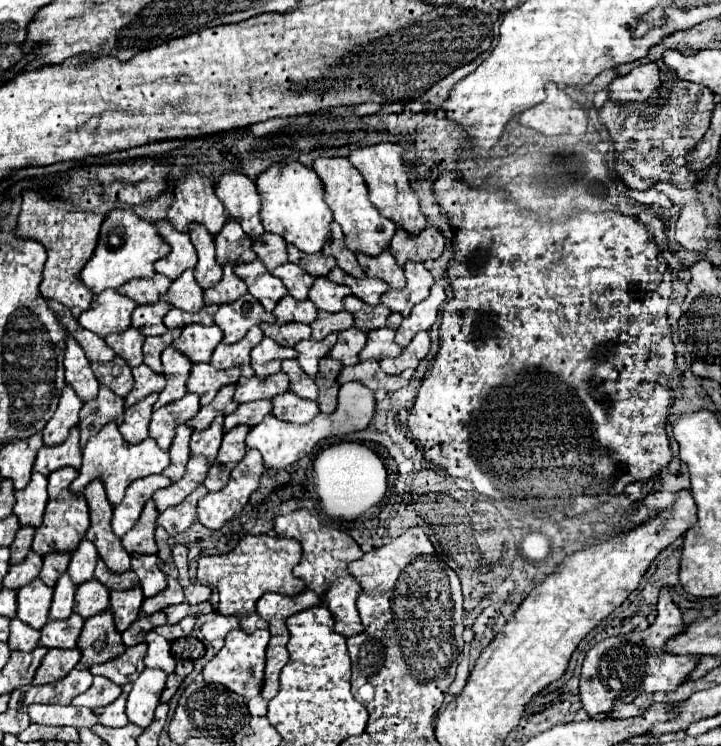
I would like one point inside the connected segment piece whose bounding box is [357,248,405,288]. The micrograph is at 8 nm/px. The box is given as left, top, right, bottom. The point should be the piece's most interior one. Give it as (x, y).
(383, 266)

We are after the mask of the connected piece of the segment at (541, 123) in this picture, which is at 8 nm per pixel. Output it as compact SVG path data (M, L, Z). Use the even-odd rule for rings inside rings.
M547 84L547 100L521 112L519 124L545 136L585 134L587 116L579 102L571 100L555 84Z

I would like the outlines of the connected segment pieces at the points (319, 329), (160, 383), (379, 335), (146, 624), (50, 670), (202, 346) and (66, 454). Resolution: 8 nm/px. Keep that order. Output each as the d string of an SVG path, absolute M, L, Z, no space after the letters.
M319 310L319 316L311 324L311 330L313 330L315 340L323 340L327 334L343 332L351 326L353 326L353 316L347 310L341 310L341 312L323 312L323 310Z
M145 364L135 366L133 368L133 378L135 378L135 386L133 390L125 396L125 408L133 406L135 402L143 400L147 394L151 392L161 392L165 388L165 378L163 374L153 372L151 368L147 368Z
M393 312L387 318L387 326L385 328L367 332L367 346L361 350L359 358L361 360L369 360L369 358L381 360L381 358L387 358L387 356L399 356L403 348L399 344L395 344L393 338L395 338L395 330L401 324L401 320L403 320L403 316Z
M155 612L155 614L151 614L151 616L139 616L139 618L123 632L123 644L125 644L125 646L135 646L135 644L143 642L143 636L145 636L149 630L153 630L153 628L165 624L165 622L167 622L167 616L165 616L163 612Z
M53 648L53 650L49 650L47 656L43 658L35 678L33 678L33 684L53 684L55 680L61 680L77 666L79 658L81 658L79 648L73 648L73 650Z
M189 324L183 326L181 336L173 342L177 350L181 350L185 356L189 356L191 362L209 362L213 348L221 342L221 330L213 326L203 324Z
M79 426L71 428L67 440L57 446L43 446L37 454L33 470L49 476L53 470L63 466L81 466L81 444L79 444Z

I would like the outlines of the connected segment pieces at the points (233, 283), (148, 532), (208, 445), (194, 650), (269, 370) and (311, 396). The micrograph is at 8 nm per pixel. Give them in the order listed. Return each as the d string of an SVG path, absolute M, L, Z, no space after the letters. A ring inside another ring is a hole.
M233 264L223 266L223 278L205 290L205 304L227 304L247 292L247 286L233 272Z
M149 500L141 512L141 518L137 520L135 528L131 528L123 538L123 546L125 550L131 552L139 552L139 554L155 554L157 552L157 544L153 540L153 530L155 530L155 520L159 516L159 510L155 508L155 500Z
M217 416L209 428L193 432L191 454L203 454L207 456L209 464L213 464L221 448L221 440L223 440L223 416Z
M187 636L187 638L179 638L171 642L171 650L175 658L189 658L189 660L197 660L205 654L205 646L201 640L197 640L195 636Z
M263 338L253 350L251 350L251 366L255 370L255 376L265 378L281 370L281 362L285 358L297 358L295 348L283 348L271 338Z
M291 368L289 380L291 380L289 390L295 392L297 396L307 398L307 400L315 400L317 398L317 384L315 384L315 380L311 376L307 376L301 368Z

